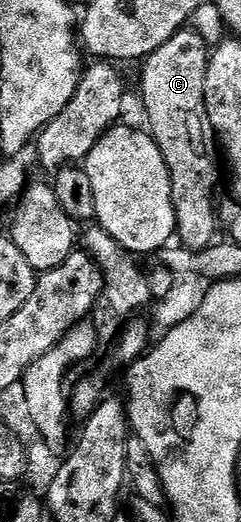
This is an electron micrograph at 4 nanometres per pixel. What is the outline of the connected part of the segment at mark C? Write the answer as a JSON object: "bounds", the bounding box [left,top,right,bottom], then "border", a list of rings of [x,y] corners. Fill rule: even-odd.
{"bounds":[139,28,218,250],"border":[[[185,28],[182,30],[179,30],[178,33],[176,33],[174,36],[170,36],[170,40],[166,40],[166,44],[162,44],[162,48],[158,48],[150,55],[149,58],[143,59],[142,65],[139,67],[140,70],[140,94],[142,97],[144,97],[144,114],[146,117],[148,117],[148,123],[146,123],[146,129],[149,134],[151,134],[152,138],[155,140],[155,142],[158,144],[158,148],[162,152],[162,156],[166,160],[166,168],[170,172],[170,180],[172,181],[172,199],[174,200],[174,216],[176,217],[176,233],[175,237],[178,239],[179,245],[186,247],[188,250],[205,250],[206,248],[210,248],[214,245],[214,243],[217,241],[218,235],[216,235],[216,226],[218,230],[218,214],[217,211],[214,209],[214,202],[212,206],[212,185],[216,182],[216,158],[218,162],[218,139],[216,136],[216,133],[214,132],[214,128],[210,124],[210,116],[208,115],[208,109],[206,108],[206,68],[208,67],[208,56],[210,53],[210,46],[198,34],[196,30],[193,28]]]}

